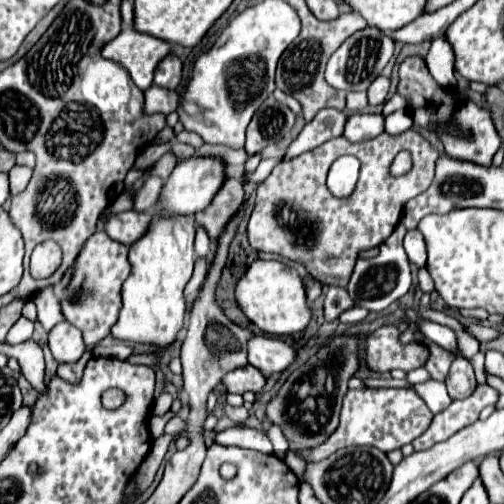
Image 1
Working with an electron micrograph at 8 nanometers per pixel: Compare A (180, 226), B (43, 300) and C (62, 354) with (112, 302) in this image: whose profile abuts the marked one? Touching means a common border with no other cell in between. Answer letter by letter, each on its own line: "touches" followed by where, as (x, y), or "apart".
A: touches (120, 292)
B: touches (60, 306)
C: touches (79, 331)

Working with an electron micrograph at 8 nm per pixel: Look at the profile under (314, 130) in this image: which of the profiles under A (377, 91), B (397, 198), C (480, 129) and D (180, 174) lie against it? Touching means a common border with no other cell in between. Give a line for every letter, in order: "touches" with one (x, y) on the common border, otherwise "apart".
A: apart
B: touches (312, 149)
C: apart
D: apart

